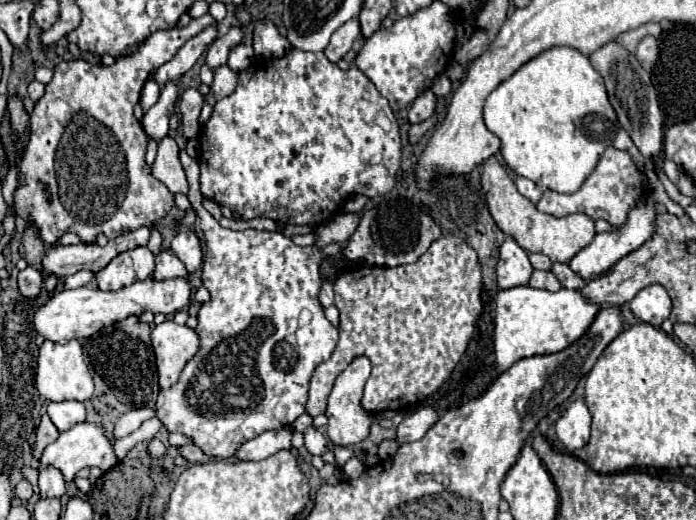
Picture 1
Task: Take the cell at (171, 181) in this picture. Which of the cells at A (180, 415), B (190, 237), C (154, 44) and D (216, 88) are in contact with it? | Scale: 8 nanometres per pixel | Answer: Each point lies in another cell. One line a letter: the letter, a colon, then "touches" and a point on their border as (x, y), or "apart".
A: touches (184, 172)
B: apart
C: touches (160, 182)
D: apart

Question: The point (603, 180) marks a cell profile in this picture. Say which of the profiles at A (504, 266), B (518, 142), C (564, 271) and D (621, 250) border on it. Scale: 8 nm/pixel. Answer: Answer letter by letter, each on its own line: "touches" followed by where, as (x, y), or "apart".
A: apart
B: touches (586, 177)
C: apart
D: touches (629, 210)

